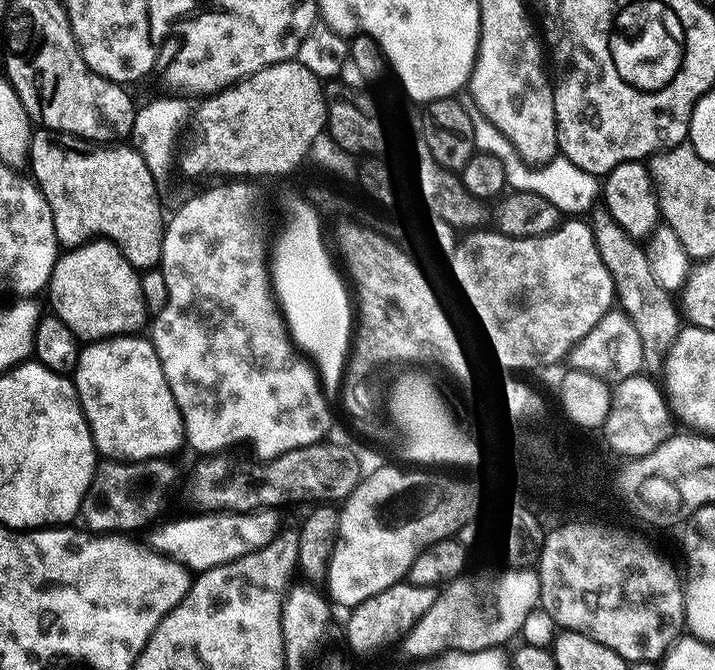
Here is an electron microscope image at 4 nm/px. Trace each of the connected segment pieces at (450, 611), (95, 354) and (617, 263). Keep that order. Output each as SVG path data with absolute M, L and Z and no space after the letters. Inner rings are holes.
M508 566L505 567L505 572L496 572L493 576L480 576L475 580L474 577L468 576L469 574L461 574L456 577L455 580L448 581L447 584L443 585L437 591L436 601L434 602L434 606L430 606L430 610L426 610L426 614L421 618L419 622L414 625L411 632L408 633L407 636L404 637L402 641L402 648L405 648L408 652L424 652L420 654L434 654L439 650L459 650L462 652L477 652L478 650L486 650L487 648L493 646L504 646L507 645L507 640L511 638L512 635L519 633L521 629L524 627L524 623L526 622L526 614L530 614L536 609L536 607L541 603L540 600L540 590L542 591L542 576L539 571L533 570L528 566Z
M139 335L114 336L111 340L94 340L85 343L76 360L74 383L76 397L88 423L92 444L101 457L125 462L147 462L168 458L185 443L184 423L178 406L168 389L160 363L155 358L151 339L139 340Z
M603 214L590 220L590 227L596 236L596 245L606 270L610 270L619 307L632 317L638 334L646 342L656 340L660 350L667 350L676 341L682 327L682 316L672 305L670 292L655 280L651 269L649 253L637 237L630 235L612 215Z

